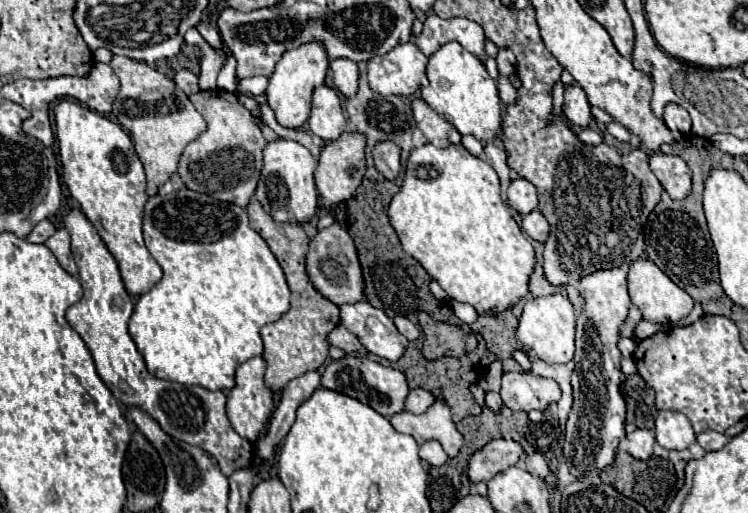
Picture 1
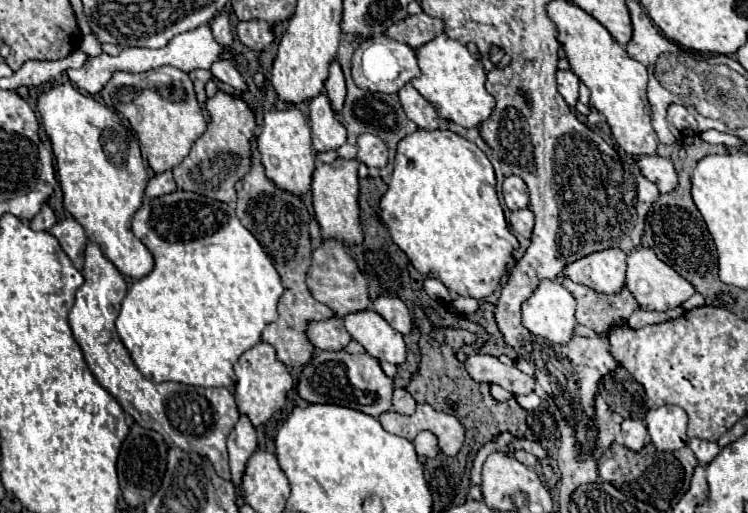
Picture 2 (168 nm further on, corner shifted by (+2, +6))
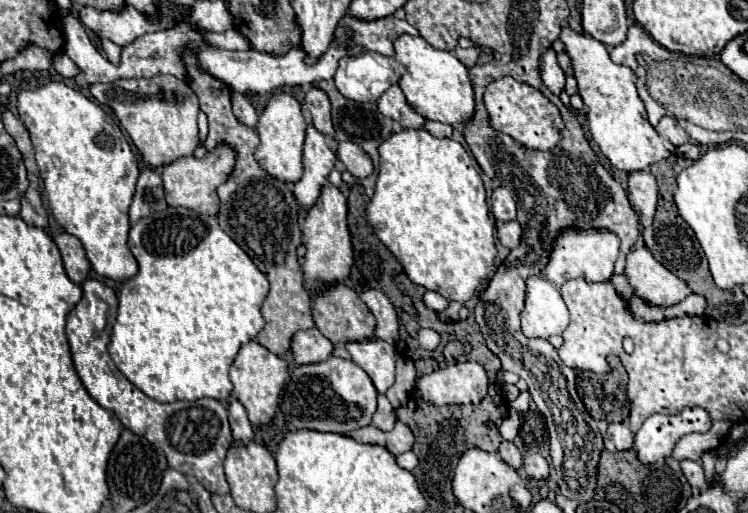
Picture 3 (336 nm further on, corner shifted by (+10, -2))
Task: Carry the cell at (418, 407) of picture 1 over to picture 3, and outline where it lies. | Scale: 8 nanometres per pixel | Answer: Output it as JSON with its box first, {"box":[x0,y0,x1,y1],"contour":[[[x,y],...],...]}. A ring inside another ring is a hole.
{"box":[374,396,396,430],"contour":[[[378,396],[378,410],[374,414],[374,426],[378,426],[380,430],[392,430],[396,424],[396,412],[392,408],[392,404],[388,402],[386,396]]]}

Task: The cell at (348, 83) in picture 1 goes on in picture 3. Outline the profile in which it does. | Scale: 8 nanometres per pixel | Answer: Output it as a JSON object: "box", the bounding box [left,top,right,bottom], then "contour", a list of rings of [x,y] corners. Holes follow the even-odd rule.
{"box":[304,86,334,134],"contour":[[[314,86],[310,88],[310,92],[306,94],[304,98],[304,104],[306,108],[310,110],[312,114],[312,124],[322,132],[322,134],[334,134],[334,128],[332,128],[332,116],[330,116],[330,98],[328,94]]]}

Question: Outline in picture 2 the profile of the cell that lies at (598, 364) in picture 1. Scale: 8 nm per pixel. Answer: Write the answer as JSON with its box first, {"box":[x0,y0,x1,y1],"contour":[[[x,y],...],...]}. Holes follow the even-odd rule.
{"box":[562,248,626,294],"contour":[[[606,248],[582,256],[582,260],[574,260],[574,264],[566,264],[562,272],[572,282],[594,288],[596,292],[616,294],[624,286],[626,252],[622,252],[622,248]]]}

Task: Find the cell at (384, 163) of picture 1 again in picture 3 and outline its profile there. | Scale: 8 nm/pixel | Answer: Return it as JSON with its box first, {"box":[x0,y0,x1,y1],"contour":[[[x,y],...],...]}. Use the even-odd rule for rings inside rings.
{"box":[336,142,374,178],"contour":[[[342,142],[342,144],[338,144],[338,152],[336,154],[344,162],[344,166],[348,168],[348,172],[352,176],[356,176],[356,178],[366,178],[366,176],[370,176],[374,172],[370,156],[358,144]]]}

